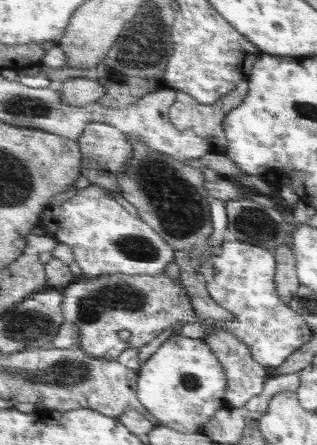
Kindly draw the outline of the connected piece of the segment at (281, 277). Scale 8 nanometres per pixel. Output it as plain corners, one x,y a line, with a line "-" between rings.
282,244
275,250
277,262
276,284
277,292
281,294
282,300
289,304
298,287
301,285
295,265
295,256
288,248
288,244

